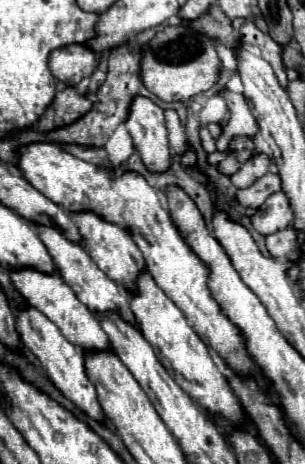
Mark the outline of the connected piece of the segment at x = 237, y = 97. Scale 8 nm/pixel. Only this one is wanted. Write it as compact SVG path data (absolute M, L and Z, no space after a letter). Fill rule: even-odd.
M228 89L220 91L220 97L226 101L228 111L230 111L230 121L228 125L222 129L222 135L226 139L238 137L238 135L246 135L246 137L254 137L258 133L258 123L254 119L254 115L248 109L246 99L240 93L232 93Z

